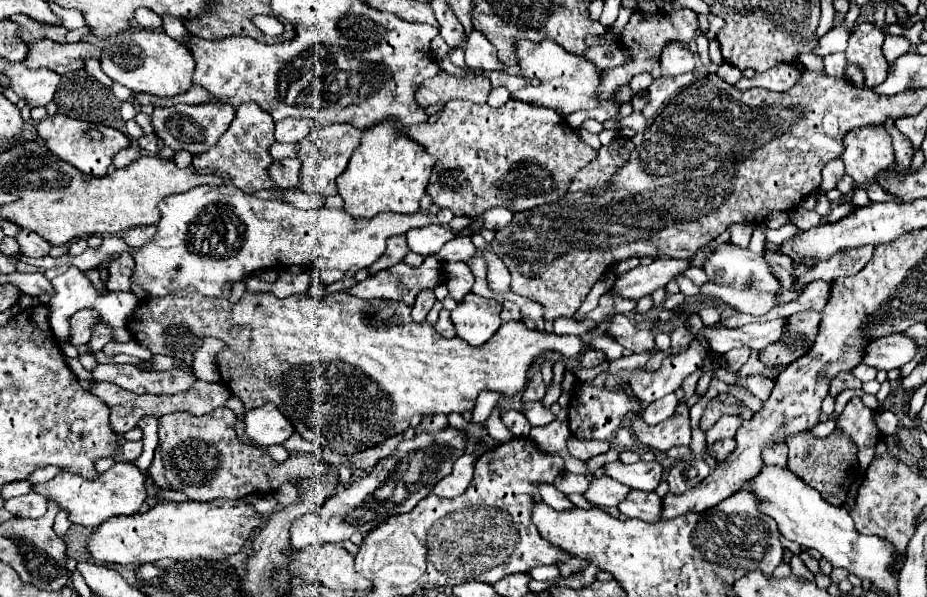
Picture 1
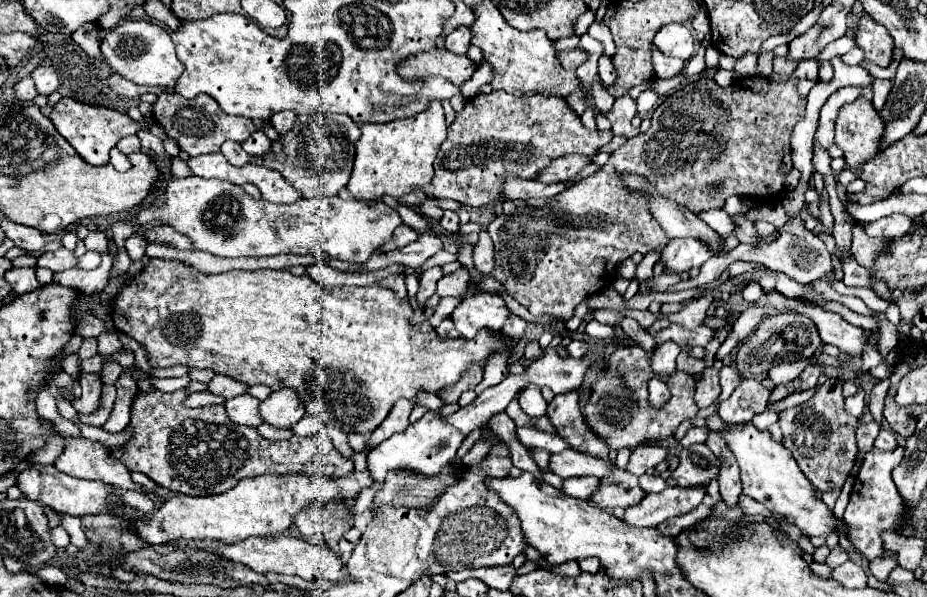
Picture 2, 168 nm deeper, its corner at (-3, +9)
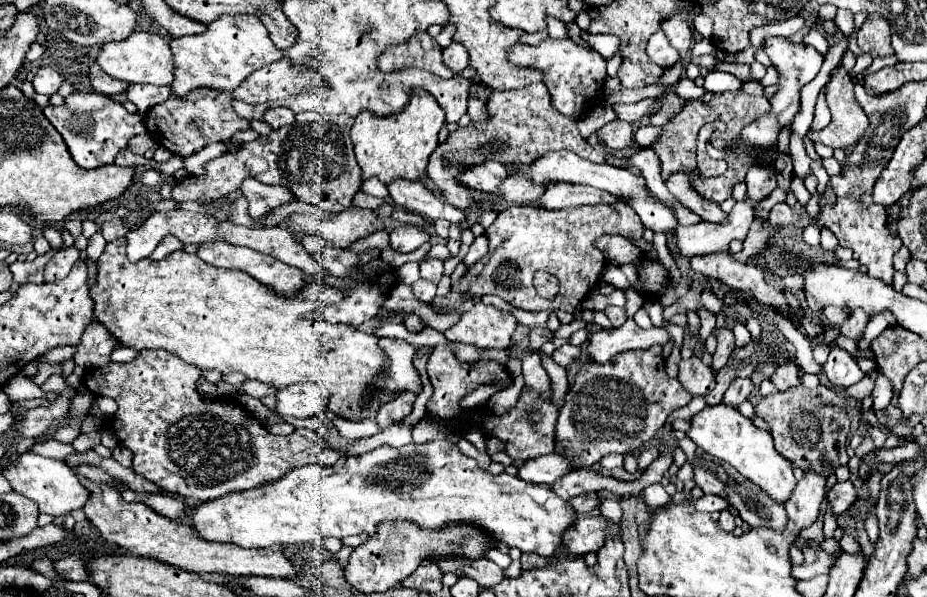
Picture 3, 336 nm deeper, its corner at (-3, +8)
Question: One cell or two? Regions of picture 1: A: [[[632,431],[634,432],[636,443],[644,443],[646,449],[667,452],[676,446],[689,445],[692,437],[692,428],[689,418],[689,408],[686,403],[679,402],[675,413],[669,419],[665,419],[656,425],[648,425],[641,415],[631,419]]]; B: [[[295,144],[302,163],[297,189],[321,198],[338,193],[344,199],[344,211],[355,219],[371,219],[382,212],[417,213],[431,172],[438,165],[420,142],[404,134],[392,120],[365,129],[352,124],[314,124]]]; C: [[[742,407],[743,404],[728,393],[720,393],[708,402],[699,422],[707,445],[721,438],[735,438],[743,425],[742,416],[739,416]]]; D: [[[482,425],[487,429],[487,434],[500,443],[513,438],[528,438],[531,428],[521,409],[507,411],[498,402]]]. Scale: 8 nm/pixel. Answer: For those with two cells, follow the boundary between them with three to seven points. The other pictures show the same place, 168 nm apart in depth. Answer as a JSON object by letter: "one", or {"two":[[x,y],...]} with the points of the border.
{"A":"one","B":{"two":[[363,129],[360,140],[351,153],[346,168],[335,179],[338,192]]},"C":{"two":[[738,416],[735,414],[724,414],[705,432]]},"D":{"two":[[504,409],[500,413],[500,419],[513,437]]}}

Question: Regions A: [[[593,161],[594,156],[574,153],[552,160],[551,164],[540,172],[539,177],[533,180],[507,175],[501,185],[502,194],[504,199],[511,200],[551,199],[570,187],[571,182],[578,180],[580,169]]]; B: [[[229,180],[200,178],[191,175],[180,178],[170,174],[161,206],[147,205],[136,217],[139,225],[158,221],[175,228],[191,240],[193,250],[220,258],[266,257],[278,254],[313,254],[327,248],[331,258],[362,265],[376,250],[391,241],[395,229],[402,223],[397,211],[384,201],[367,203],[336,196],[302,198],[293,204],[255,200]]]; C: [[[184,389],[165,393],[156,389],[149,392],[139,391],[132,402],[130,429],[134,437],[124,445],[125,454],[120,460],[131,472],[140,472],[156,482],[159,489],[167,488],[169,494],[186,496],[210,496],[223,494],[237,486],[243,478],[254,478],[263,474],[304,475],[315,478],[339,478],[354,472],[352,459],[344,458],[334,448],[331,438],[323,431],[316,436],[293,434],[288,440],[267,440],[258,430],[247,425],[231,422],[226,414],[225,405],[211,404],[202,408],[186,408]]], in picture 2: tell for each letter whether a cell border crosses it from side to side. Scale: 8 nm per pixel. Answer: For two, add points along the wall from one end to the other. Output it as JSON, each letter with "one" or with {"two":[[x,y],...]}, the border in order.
{"A":{"two":[[535,180],[541,182],[560,182],[565,180],[570,182]]},"B":"one","C":"one"}

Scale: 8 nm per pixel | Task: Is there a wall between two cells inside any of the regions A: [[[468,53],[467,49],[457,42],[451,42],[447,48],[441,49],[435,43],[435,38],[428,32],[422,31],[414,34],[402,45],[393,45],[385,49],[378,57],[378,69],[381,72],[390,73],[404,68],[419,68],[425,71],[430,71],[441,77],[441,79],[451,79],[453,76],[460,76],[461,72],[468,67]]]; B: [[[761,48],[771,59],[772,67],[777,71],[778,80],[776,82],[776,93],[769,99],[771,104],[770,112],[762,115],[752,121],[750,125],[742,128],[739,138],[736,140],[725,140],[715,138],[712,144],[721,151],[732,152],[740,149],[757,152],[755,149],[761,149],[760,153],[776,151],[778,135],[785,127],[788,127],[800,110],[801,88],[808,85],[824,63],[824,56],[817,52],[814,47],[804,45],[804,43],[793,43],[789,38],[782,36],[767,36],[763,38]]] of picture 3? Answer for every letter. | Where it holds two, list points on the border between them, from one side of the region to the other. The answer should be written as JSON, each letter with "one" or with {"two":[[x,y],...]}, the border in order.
{"A":{"two":[[442,50],[442,62],[454,75]]},"B":"one"}

